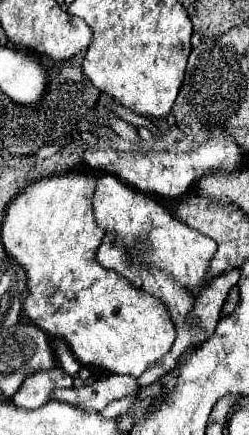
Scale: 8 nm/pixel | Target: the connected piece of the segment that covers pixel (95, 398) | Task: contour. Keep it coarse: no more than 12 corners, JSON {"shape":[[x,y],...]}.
{"shape":[[109,375],[79,389],[57,389],[51,399],[83,411],[137,395],[135,377]]}

